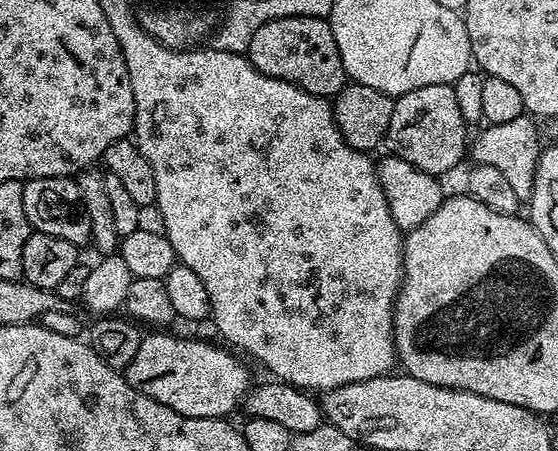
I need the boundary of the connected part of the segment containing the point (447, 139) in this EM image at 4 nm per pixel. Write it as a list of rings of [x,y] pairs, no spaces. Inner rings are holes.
[[[428,85],[415,91],[407,91],[396,98],[391,111],[391,123],[387,134],[388,144],[393,144],[392,152],[398,157],[407,159],[419,171],[427,171],[434,175],[449,173],[464,157],[467,157],[467,141],[465,145],[467,126],[463,115],[459,115],[459,102],[455,99],[452,85]]]

